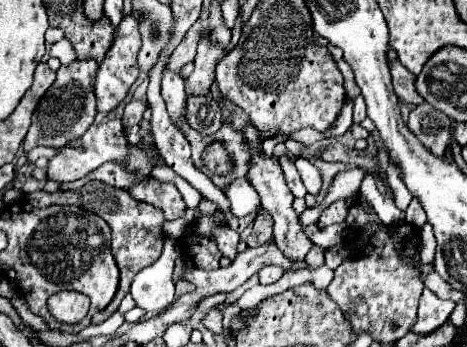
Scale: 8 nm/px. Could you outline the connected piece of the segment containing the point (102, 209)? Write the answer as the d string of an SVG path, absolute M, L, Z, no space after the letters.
M90 182L90 186L84 186L80 190L58 190L54 194L50 192L44 192L44 190L38 190L38 192L32 192L28 194L26 198L30 204L34 204L36 208L46 208L46 206L52 206L52 204L78 204L94 214L98 214L100 218L104 218L108 222L108 226L112 228L112 256L120 268L120 284L118 284L118 290L116 290L116 296L112 298L112 304L108 308L104 308L104 312L98 312L94 318L92 318L92 324L102 324L106 318L110 318L118 306L120 306L120 300L128 294L130 290L130 284L134 280L134 276L154 264L164 248L164 230L162 230L162 224L166 222L164 218L164 212L160 212L160 208L154 208L152 204L144 204L140 200L136 200L128 190L122 190L122 188L108 188L108 184L100 184L100 182Z

